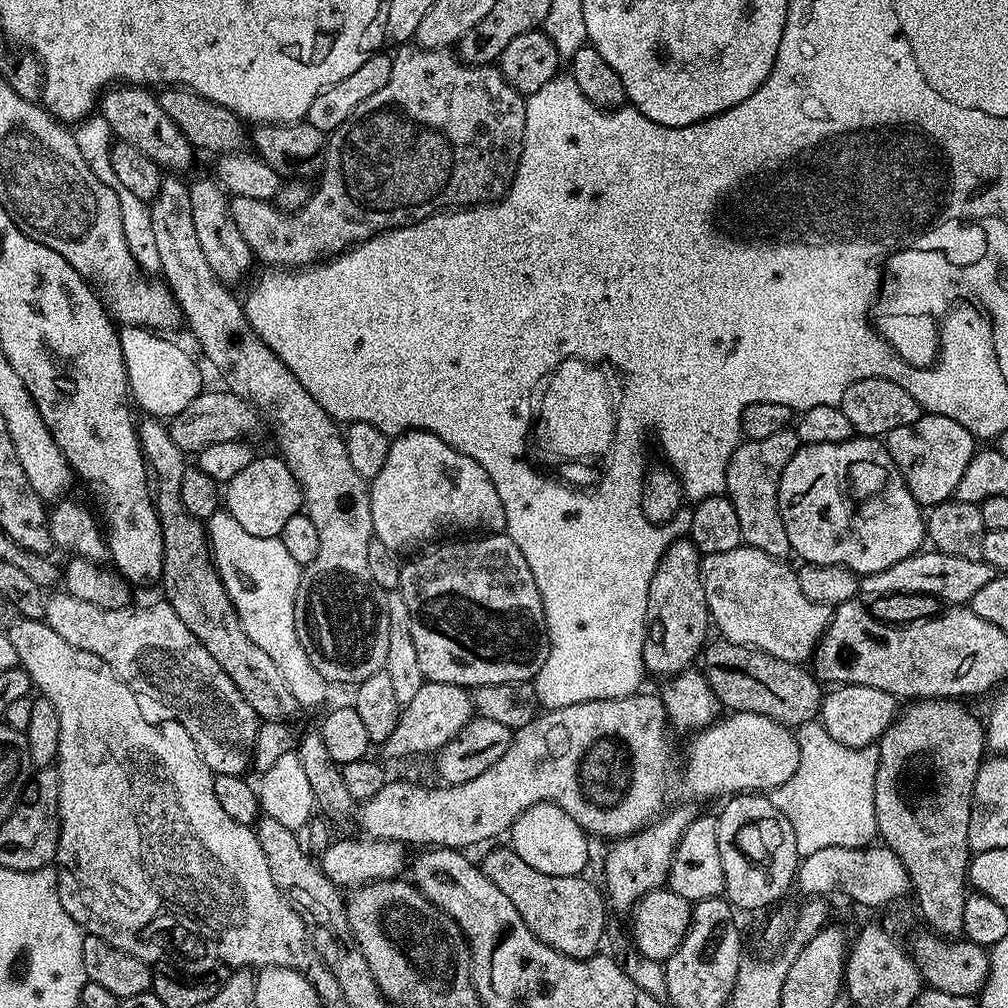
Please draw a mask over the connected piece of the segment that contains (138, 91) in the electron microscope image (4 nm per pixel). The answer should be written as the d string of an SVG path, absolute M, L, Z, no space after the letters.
M113 86L101 95L98 101L99 115L106 118L113 137L142 150L146 158L150 158L161 169L171 170L173 173L183 173L183 168L192 164L194 149L188 143L186 134L178 130L178 126L162 110L159 99L151 96L149 89L144 86Z

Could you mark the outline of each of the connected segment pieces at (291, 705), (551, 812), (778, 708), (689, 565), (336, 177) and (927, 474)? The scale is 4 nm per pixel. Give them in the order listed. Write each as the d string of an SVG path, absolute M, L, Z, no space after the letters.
M141 419L138 424L138 435L140 437L140 452L144 455L144 463L147 464L150 473L150 484L154 489L160 529L164 535L164 562L160 586L164 588L165 601L178 614L178 618L185 623L186 628L213 655L214 660L222 666L222 670L230 675L231 681L238 686L239 692L246 698L247 704L254 709L259 718L262 720L291 719L290 716L300 710L297 699L286 686L284 675L278 669L277 663L270 658L270 654L266 653L264 648L255 645L250 640L241 626L237 610L230 602L228 591L226 591L224 583L221 582L220 575L217 574L212 561L205 525L201 521L195 520L182 506L182 474L186 467L186 461L184 461L186 454L180 449L178 442L174 442L174 438L170 438L168 424L159 419Z
M535 804L530 806L530 810L523 812L512 823L510 829L511 836L510 847L512 851L522 858L522 862L534 866L534 870L542 870L542 874L550 874L551 876L578 876L585 871L583 868L588 864L589 837L584 829L578 826L578 822L574 822L574 818L570 818L570 814L566 814L566 810L562 810L557 804Z
M723 638L717 641L717 644L709 643L703 649L702 671L710 682L710 690L714 690L729 713L762 714L789 726L810 724L819 717L822 684L807 667L774 658L756 648L731 644Z
M691 539L676 540L660 556L660 561L656 564L656 569L651 569L650 575L646 580L646 622L648 629L644 632L644 649L642 658L644 659L645 669L656 676L671 678L678 675L679 672L689 671L692 664L697 663L706 641L709 639L708 628L710 632L710 617L708 614L708 603L706 602L706 590L702 582L700 573L700 562L702 554L696 549L696 545Z
M408 42L395 49L392 56L392 69L390 78L378 94L366 98L354 109L354 114L342 122L328 136L328 151L324 154L324 167L319 173L320 185L315 185L312 197L297 212L283 212L278 210L275 203L259 200L258 198L231 197L232 217L238 226L242 238L246 238L246 246L250 246L253 257L260 260L264 266L271 266L276 270L299 270L305 266L311 266L317 262L323 262L331 257L376 236L380 232L389 232L392 228L405 228L407 224L416 224L419 220L425 220L428 216L441 210L451 209L453 206L471 206L473 204L490 204L505 196L512 179L516 173L516 167L522 154L522 142L526 130L526 106L525 97L516 90L510 81L507 81L500 72L499 67L492 64L465 64L455 51L448 48L422 48L415 43Z
M921 414L918 422L889 432L886 447L917 504L931 506L955 497L958 481L966 474L966 466L970 466L970 458L978 450L978 441L954 418Z

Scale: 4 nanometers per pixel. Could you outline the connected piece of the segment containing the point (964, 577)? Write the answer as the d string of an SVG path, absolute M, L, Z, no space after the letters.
M921 550L914 556L907 556L902 562L894 562L875 576L866 576L859 581L859 591L868 596L937 596L948 606L964 606L997 575L996 569L983 560L954 558L945 552Z

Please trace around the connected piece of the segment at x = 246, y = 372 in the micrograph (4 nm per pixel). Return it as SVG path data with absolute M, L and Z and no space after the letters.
M176 174L165 175L156 186L156 197L150 201L148 210L154 230L154 246L158 249L159 275L164 275L163 283L180 305L183 319L186 324L188 320L188 328L192 331L193 338L200 343L205 358L224 379L223 387L247 400L267 423L268 420L272 423L272 428L276 431L276 440L280 443L279 455L304 492L303 511L310 522L318 526L318 558L314 558L314 562L303 569L294 606L294 626L298 642L302 642L302 650L306 650L310 662L314 662L314 670L318 670L318 674L322 674L325 680L333 685L358 685L378 671L378 654L390 650L388 597L370 576L367 562L367 544L374 537L369 481L364 480L362 474L358 474L358 470L354 470L350 463L341 425L326 414L322 406L318 406L318 402L314 402L312 395L294 378L294 374L281 362L278 354L274 354L274 350L266 346L264 339L244 316L241 301L235 300L224 289L227 287L210 270L206 254L202 254L202 246L198 242L198 233L194 231L190 190L188 184L180 179Z

